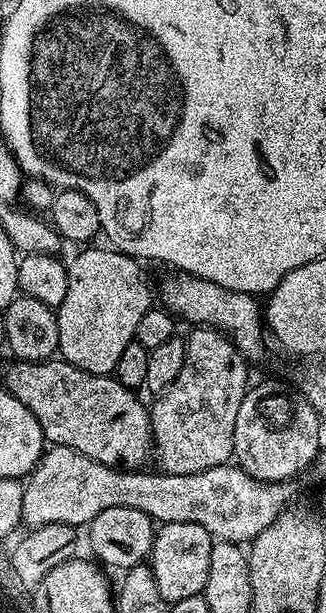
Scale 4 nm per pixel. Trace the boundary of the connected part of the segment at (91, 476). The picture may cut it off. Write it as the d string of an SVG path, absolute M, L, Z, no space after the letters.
M51 446L43 454L34 470L30 472L22 489L22 520L27 528L43 527L59 523L78 529L80 525L89 525L96 513L104 513L104 509L127 507L140 509L154 520L155 524L188 521L196 525L204 525L215 540L223 543L249 545L255 537L264 533L281 511L285 511L294 495L294 483L261 483L248 473L244 473L237 465L209 467L187 475L168 475L161 470L153 469L119 469L109 467L100 461L92 461L92 457L84 457L84 453L76 453L76 449Z

